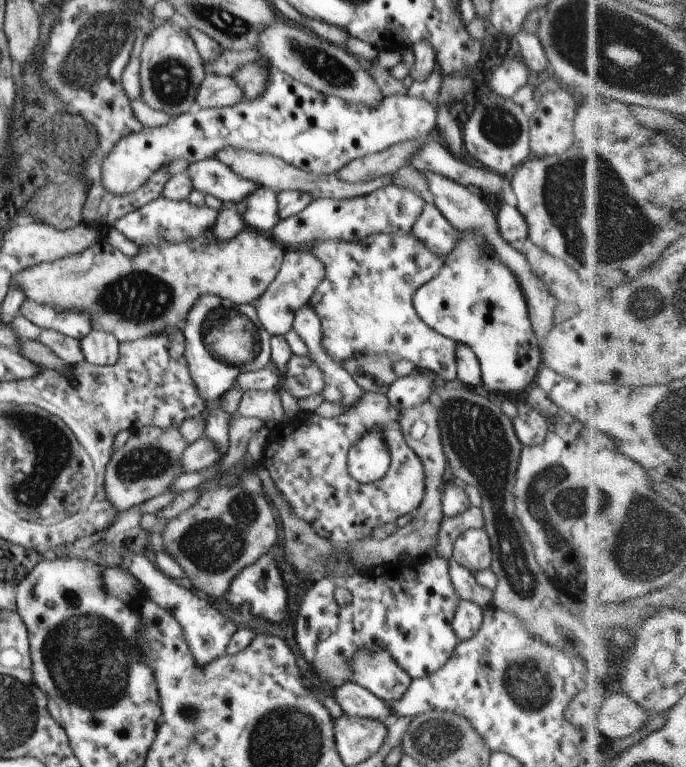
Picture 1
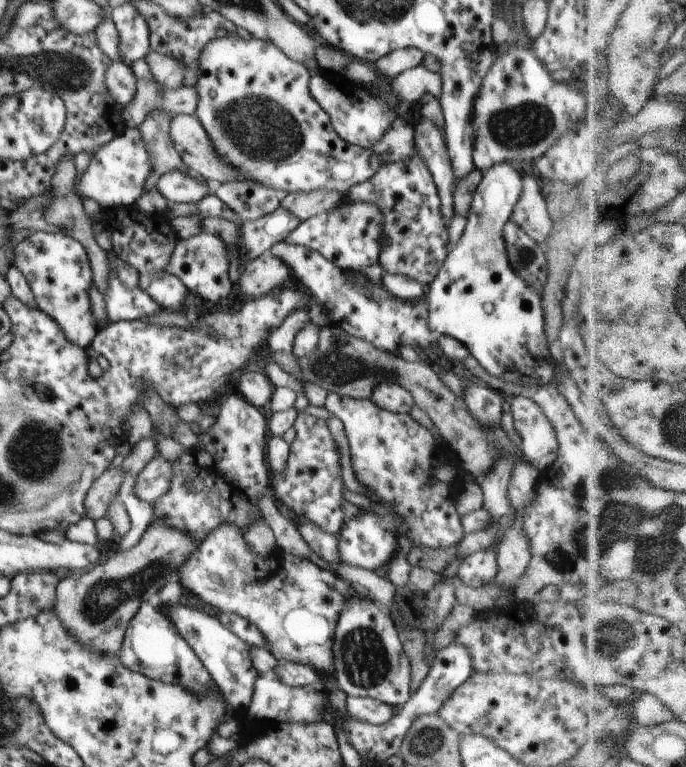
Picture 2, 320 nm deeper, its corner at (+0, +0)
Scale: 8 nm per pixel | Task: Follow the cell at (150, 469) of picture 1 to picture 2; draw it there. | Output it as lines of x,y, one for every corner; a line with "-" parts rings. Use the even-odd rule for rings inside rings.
110,466
98,477
85,494
84,508
86,517
97,521
105,516
110,501
117,496
123,481
121,466

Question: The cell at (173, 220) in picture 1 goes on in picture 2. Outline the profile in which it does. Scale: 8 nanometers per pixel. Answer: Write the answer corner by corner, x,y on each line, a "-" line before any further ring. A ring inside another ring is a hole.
244,179
222,183
215,195
221,198
242,222
258,220
281,206
273,188

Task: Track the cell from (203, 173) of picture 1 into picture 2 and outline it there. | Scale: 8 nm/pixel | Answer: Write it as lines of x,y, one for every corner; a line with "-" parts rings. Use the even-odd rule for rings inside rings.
170,171
163,174
156,184
160,194
169,203
195,203
208,193
208,183
193,172

